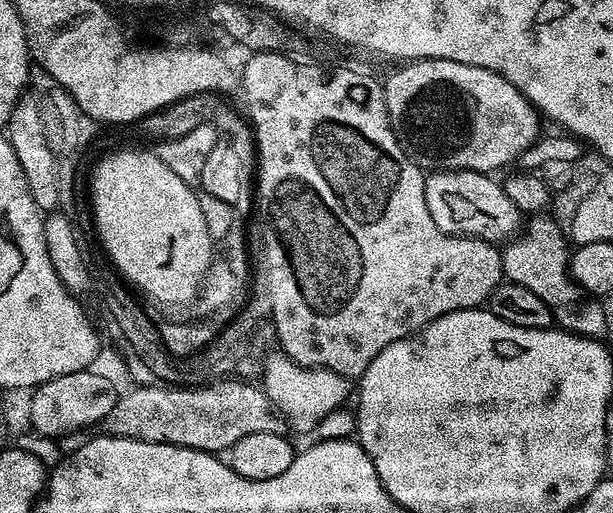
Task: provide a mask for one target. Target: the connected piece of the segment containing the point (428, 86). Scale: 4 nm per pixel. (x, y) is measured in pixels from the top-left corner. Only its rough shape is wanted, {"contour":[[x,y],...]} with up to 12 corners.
{"contour":[[426,59],[383,82],[421,171],[495,169],[541,136],[500,73]]}

